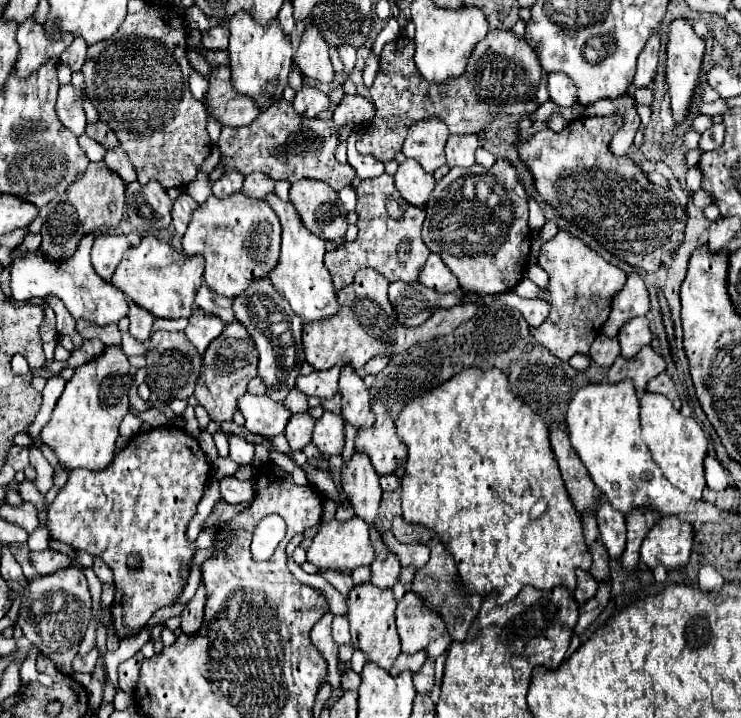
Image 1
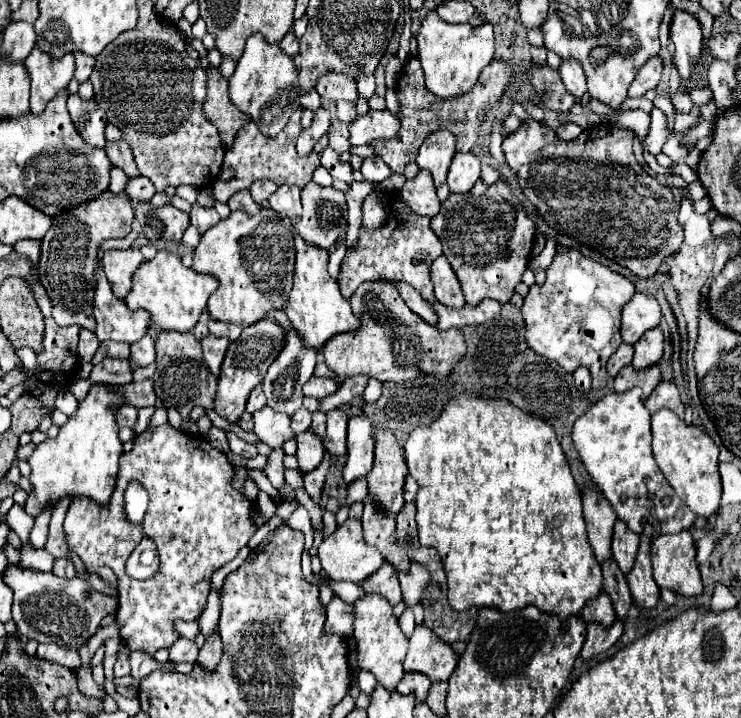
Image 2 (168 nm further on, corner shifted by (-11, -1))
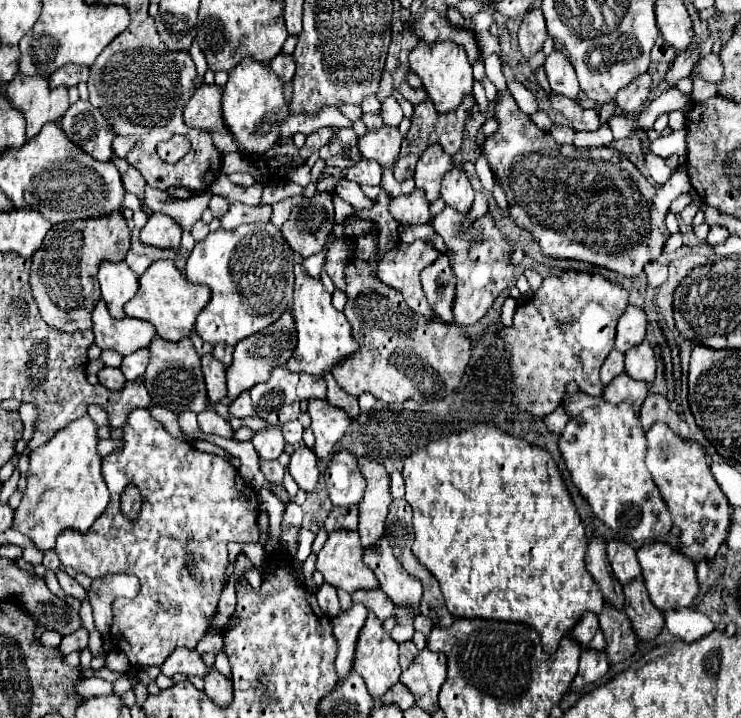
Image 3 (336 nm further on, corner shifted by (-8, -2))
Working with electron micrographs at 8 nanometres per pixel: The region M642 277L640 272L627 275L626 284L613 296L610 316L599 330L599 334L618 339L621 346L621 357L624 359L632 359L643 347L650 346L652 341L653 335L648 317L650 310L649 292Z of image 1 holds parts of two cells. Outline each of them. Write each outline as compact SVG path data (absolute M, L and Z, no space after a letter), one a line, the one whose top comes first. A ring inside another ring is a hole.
M640 272L627 275L626 284L613 296L610 316L602 325L599 334L617 338L625 323L629 323L635 317L648 316L649 292L642 277Z
M648 316L635 317L618 332L617 339L621 346L621 357L632 359L643 347L650 346L652 332Z

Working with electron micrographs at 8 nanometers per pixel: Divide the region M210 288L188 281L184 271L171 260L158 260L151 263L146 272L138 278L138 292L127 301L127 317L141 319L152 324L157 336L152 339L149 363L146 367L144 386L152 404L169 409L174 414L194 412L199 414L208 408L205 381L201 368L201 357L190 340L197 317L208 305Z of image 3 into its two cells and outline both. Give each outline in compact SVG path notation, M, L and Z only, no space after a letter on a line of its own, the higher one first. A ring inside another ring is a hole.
M158 260L151 263L146 272L138 278L138 292L127 301L127 317L141 319L152 324L156 334L166 341L177 342L189 337L194 330L197 317L208 305L211 298L210 288L188 281L184 271L171 260Z
M154 336L149 351L149 363L146 367L144 386L151 397L152 404L169 409L174 414L194 412L199 414L208 408L208 396L205 393L205 381L201 368L201 357L189 337L180 341L166 341Z

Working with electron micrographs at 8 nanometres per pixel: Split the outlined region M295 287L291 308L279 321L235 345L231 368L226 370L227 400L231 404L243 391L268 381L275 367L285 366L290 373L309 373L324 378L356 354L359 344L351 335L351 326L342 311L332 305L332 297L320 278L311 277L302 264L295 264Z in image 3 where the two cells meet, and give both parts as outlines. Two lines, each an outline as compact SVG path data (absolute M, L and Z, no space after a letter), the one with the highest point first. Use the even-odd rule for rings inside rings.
M295 264L295 287L291 313L297 333L297 344L292 357L286 363L290 373L309 373L324 378L335 368L356 354L359 344L351 335L351 326L342 311L332 305L332 297L322 285L320 278L311 277L302 264Z
M291 308L282 313L279 321L271 324L264 330L255 333L255 336L247 337L235 345L231 368L226 370L227 400L231 404L243 391L250 392L250 389L258 383L268 381L270 374L275 367L286 366L297 344L297 333L292 316Z

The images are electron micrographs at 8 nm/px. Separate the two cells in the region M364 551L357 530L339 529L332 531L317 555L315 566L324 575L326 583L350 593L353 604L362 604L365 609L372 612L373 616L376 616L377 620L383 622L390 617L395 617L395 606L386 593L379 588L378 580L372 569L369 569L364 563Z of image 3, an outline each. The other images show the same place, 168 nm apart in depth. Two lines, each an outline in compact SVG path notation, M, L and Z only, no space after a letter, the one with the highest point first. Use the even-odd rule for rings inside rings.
M339 529L332 531L317 555L316 569L324 575L326 583L333 585L334 588L338 587L338 589L342 589L346 593L352 594L359 590L377 589L379 588L378 580L372 569L369 569L364 563L364 551L357 530Z
M380 588L355 591L351 596L353 604L362 604L381 622L395 617L395 606L393 606L392 600L389 600L386 593Z

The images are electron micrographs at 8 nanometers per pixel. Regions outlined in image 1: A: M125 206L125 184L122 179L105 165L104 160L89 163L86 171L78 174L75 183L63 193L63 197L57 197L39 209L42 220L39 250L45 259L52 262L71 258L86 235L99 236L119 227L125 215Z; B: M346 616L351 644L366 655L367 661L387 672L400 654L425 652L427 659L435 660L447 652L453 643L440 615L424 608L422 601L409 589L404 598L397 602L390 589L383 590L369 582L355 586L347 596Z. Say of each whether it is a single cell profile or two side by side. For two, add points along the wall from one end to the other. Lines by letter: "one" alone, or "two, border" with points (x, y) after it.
A: one
B: two, border (397, 602), (394, 621), (400, 641), (401, 653)

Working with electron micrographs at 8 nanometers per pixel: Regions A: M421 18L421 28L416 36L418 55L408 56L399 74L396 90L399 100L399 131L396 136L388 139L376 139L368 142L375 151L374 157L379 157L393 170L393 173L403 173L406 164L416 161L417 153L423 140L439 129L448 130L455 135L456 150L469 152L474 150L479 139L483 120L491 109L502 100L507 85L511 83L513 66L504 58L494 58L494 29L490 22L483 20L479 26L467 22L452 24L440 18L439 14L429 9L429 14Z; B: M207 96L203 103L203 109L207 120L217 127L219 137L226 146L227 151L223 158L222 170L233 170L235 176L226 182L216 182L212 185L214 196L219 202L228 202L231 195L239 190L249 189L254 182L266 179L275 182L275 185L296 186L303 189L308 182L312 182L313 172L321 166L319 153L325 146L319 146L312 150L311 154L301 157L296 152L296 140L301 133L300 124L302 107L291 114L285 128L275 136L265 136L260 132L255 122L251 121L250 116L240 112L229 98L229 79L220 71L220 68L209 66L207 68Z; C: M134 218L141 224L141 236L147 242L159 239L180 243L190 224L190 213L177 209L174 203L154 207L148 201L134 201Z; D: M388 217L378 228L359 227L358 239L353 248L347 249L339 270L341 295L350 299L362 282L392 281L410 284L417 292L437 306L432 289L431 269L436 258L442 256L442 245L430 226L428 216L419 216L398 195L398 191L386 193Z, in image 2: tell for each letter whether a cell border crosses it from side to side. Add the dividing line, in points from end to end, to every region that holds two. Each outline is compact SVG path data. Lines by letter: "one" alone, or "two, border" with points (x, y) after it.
A: two, border (418, 55), (425, 86), (441, 98), (451, 98), (468, 91), (493, 57)
B: two, border (251, 122), (248, 121), (236, 133), (228, 149)
C: one
D: one

